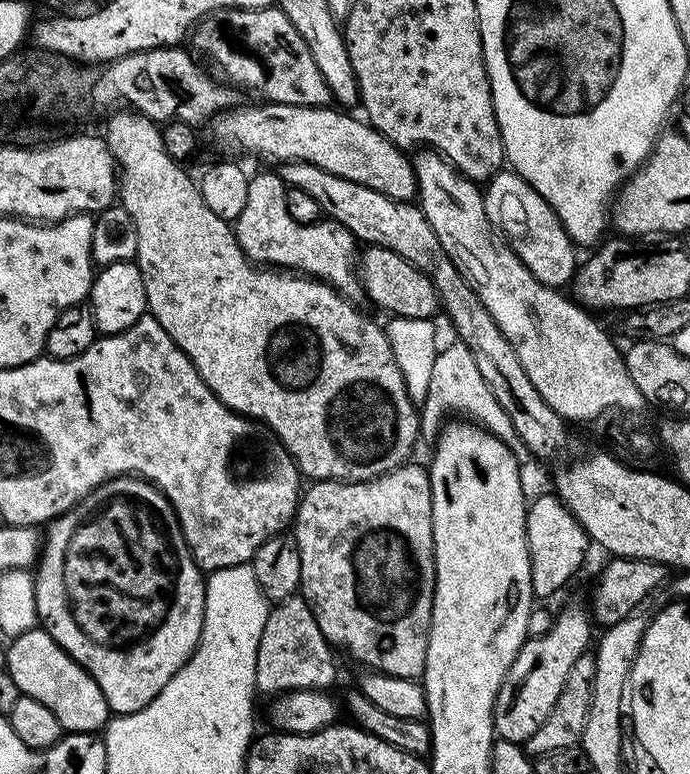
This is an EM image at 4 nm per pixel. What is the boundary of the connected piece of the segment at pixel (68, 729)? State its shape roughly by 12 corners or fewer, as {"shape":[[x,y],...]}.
{"shape":[[43,627],[7,645],[20,695],[65,733],[96,732],[110,709],[98,682]]}

